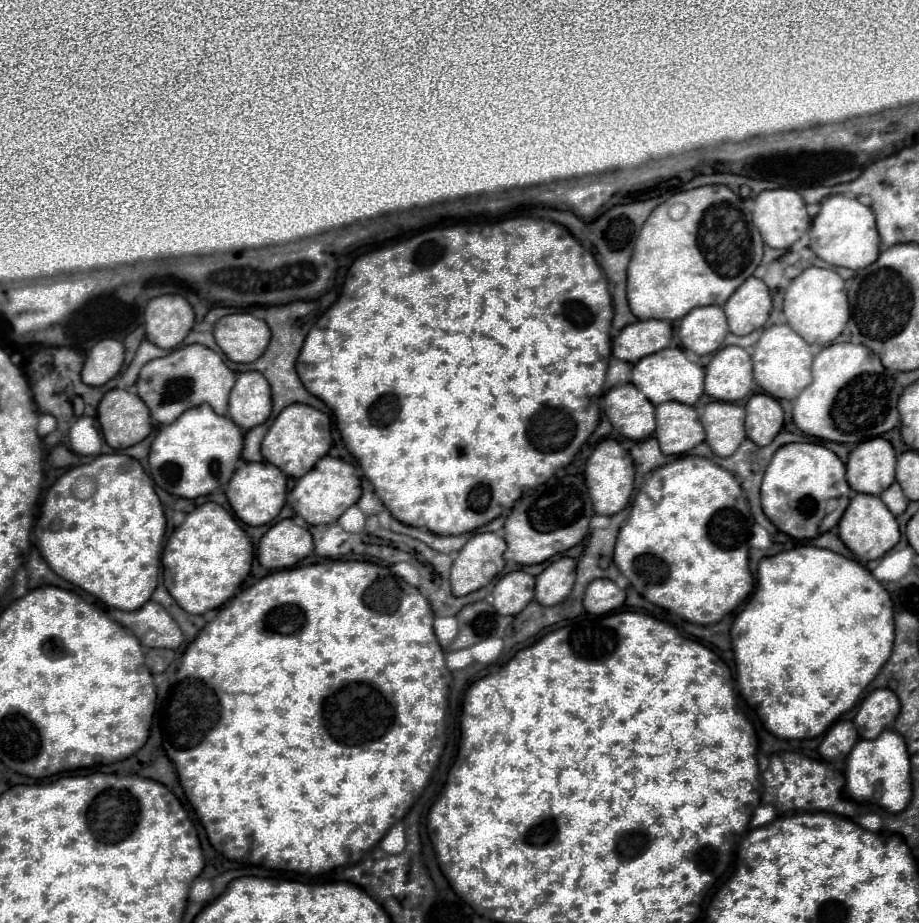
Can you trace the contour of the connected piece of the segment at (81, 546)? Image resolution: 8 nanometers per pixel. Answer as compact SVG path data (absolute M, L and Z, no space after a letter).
M112 453L98 455L86 465L72 467L48 489L42 515L34 527L34 541L40 555L62 579L98 597L108 607L134 611L150 601L158 585L164 531L164 509L158 495L154 493L152 479L144 473L136 459L122 453Z

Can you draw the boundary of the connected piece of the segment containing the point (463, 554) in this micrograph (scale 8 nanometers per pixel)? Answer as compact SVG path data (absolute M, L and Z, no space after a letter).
M498 533L474 535L452 563L452 593L456 597L468 595L486 587L504 569L506 541Z

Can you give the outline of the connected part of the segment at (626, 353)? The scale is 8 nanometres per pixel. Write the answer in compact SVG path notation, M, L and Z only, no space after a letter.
M648 319L626 325L612 339L612 357L636 363L638 359L662 351L672 339L672 327L666 319Z

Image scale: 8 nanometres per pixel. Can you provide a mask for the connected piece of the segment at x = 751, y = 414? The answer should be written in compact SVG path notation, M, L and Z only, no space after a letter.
M752 395L746 403L746 437L756 445L768 445L784 425L784 413L780 403L766 395Z

